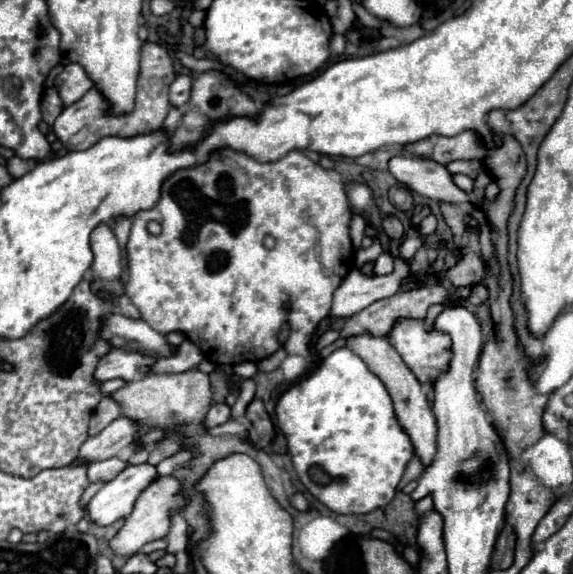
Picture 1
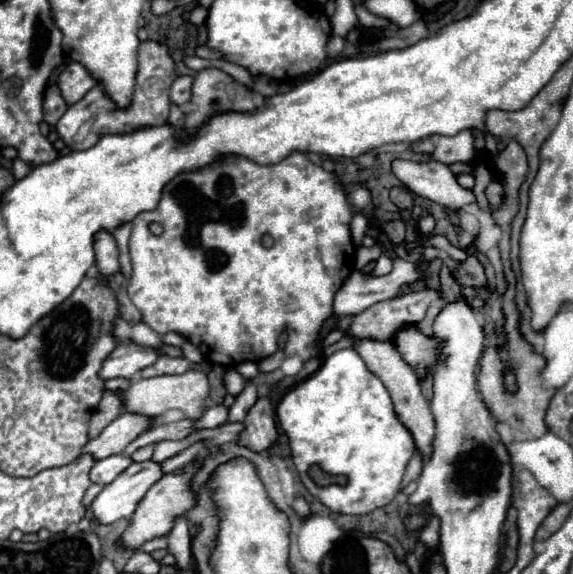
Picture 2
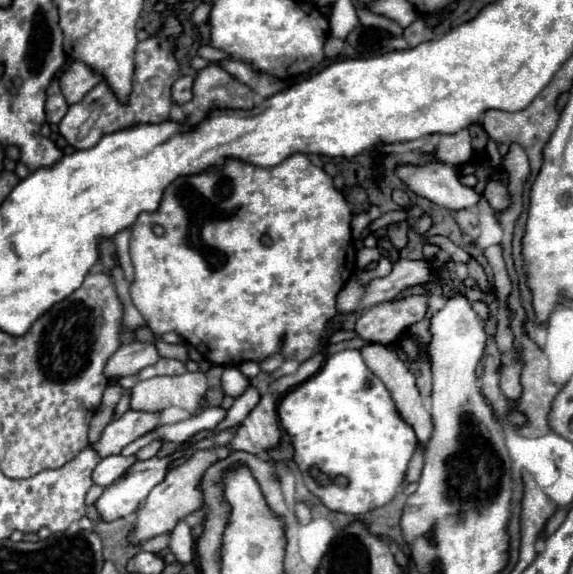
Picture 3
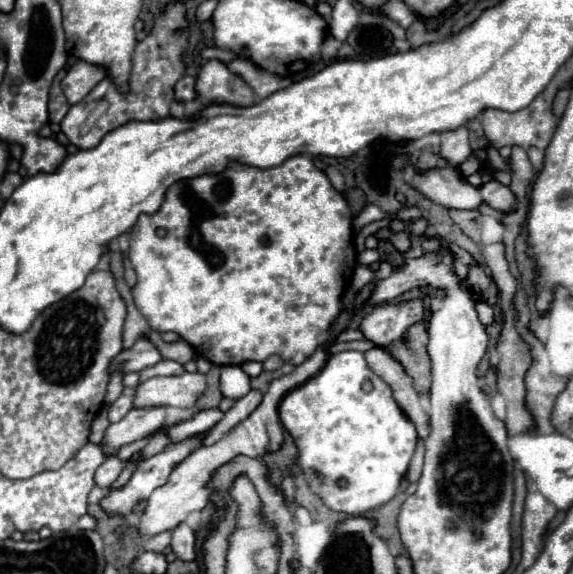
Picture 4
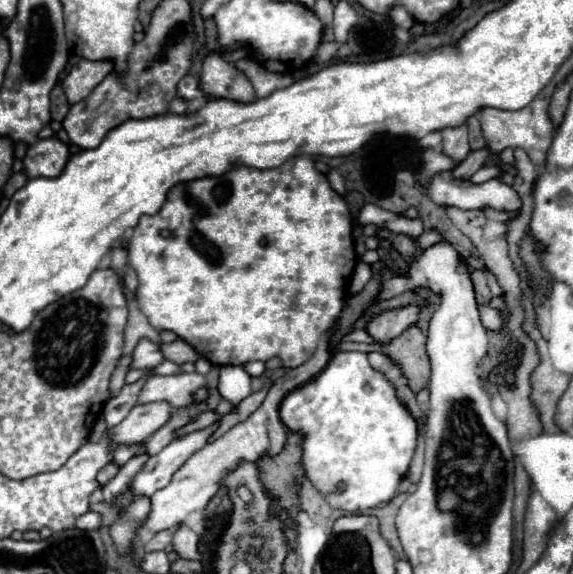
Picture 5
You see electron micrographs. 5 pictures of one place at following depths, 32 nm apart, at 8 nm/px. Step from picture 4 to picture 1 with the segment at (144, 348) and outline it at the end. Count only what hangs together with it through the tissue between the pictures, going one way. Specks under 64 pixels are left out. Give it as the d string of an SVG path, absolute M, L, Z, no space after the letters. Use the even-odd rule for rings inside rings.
M112 348L108 352L98 368L96 368L96 380L106 382L110 378L122 378L126 382L132 382L138 378L138 370L142 366L152 366L156 362L156 356L144 354L138 350L126 350L126 348Z

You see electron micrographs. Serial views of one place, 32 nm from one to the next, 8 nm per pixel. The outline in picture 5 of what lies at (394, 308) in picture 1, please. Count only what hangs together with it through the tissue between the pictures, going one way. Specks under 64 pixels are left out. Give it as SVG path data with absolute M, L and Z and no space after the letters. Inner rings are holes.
M406 306L406 308L398 308L398 310L390 310L384 314L378 314L372 318L372 322L368 324L366 332L376 340L376 342L390 342L396 336L400 336L408 326L416 324L418 320L418 308L416 306Z

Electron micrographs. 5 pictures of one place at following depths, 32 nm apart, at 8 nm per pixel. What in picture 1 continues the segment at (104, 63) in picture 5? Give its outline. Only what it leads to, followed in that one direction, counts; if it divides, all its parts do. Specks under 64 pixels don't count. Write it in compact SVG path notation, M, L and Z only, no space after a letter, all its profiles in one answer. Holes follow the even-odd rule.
M74 62L66 64L64 70L56 78L56 88L60 92L64 106L78 102L92 86L94 86L94 82L86 76L84 68L80 64L74 64Z

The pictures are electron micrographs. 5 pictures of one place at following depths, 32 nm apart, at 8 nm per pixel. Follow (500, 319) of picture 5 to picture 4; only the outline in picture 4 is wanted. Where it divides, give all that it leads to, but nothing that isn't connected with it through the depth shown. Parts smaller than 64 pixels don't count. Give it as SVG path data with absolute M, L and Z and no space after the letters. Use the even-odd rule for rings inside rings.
M478 302L476 304L476 310L478 310L478 316L480 316L480 322L484 326L492 326L496 322L496 312L486 304L486 302Z

